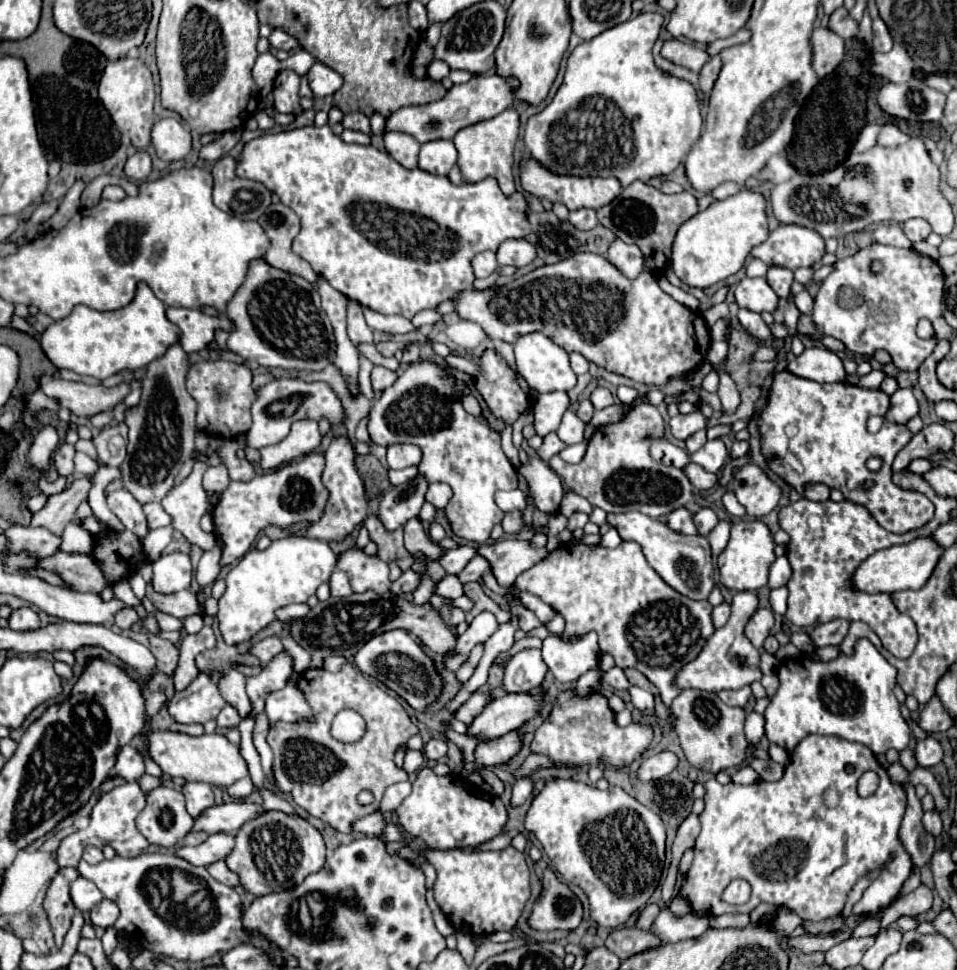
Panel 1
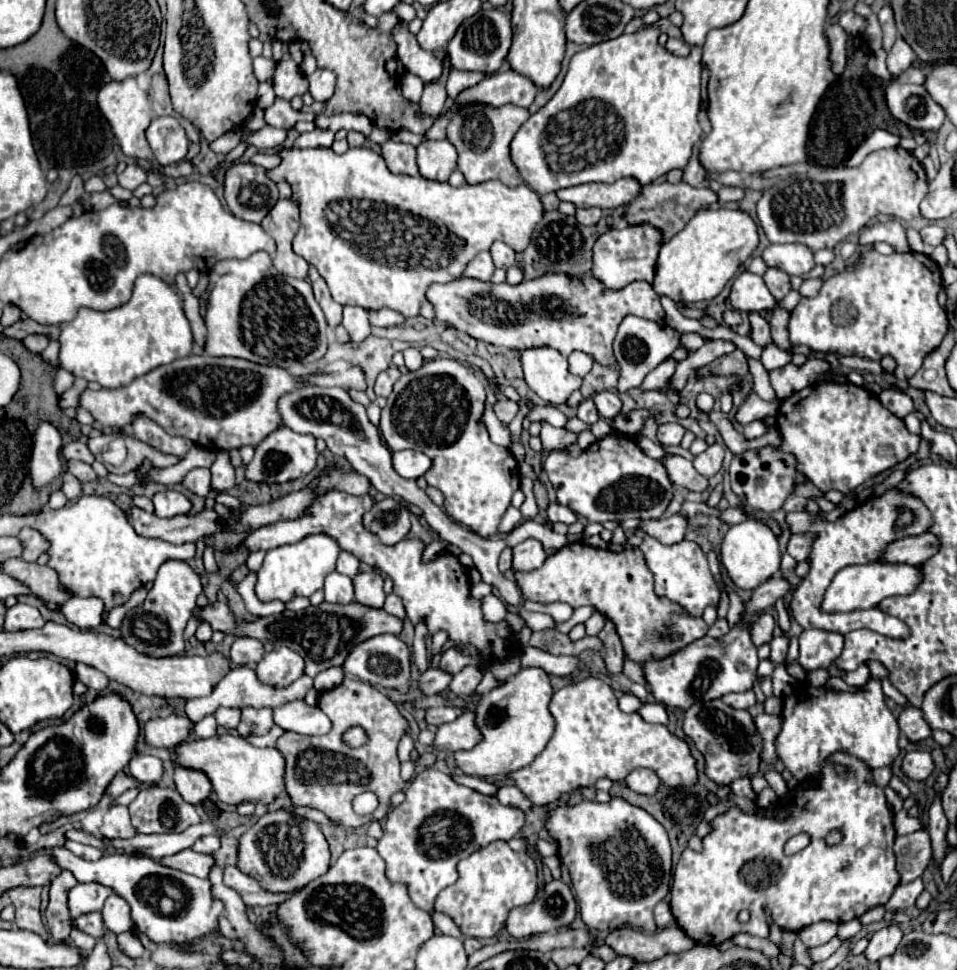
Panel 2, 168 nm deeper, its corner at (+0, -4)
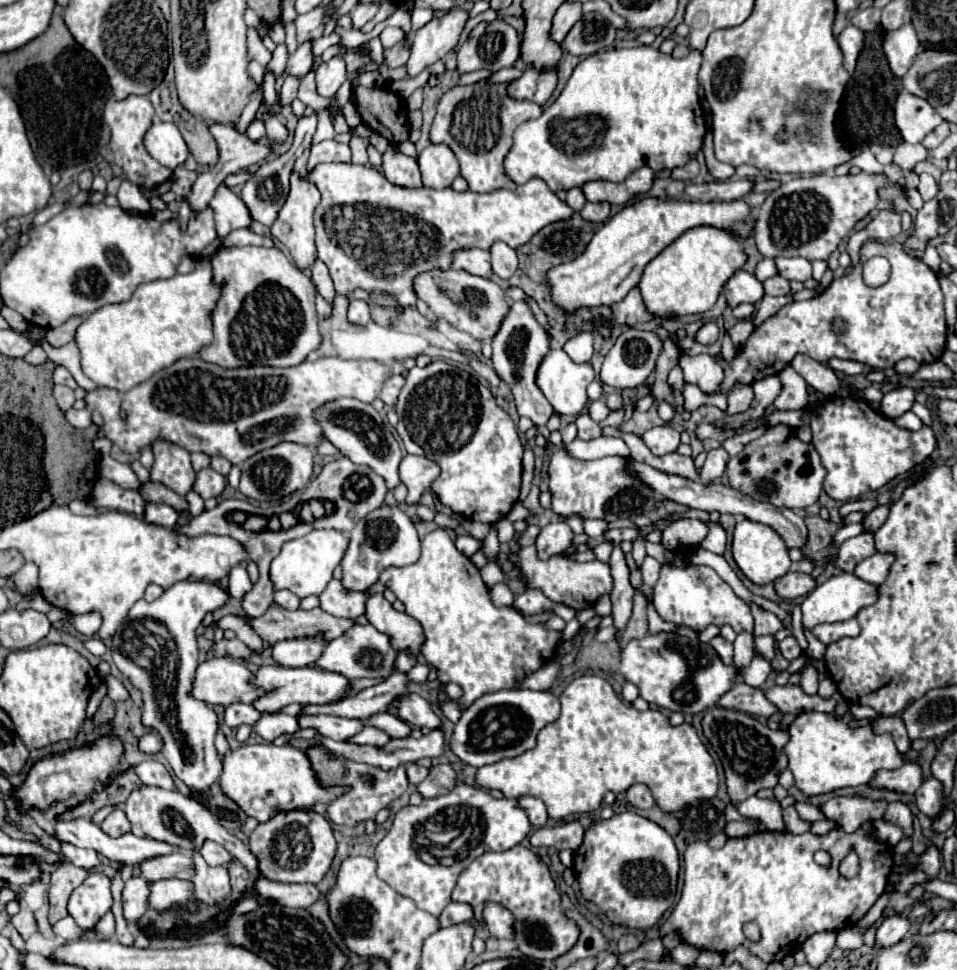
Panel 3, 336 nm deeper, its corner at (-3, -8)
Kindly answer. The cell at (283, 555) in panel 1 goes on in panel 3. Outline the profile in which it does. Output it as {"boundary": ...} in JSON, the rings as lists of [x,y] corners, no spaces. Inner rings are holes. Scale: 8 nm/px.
{"boundary":[[[314,529],[304,537],[284,543],[280,555],[272,561],[270,567],[270,579],[274,583],[274,589],[276,591],[290,589],[298,597],[320,595],[328,585],[328,581],[332,579],[332,571],[342,561],[346,549],[348,549],[348,537],[342,531],[334,529]]]}

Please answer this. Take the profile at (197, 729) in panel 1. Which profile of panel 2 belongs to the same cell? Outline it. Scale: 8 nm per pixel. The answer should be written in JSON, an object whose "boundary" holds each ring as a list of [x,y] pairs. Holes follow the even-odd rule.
{"boundary":[[[169,715],[165,719],[151,719],[145,725],[145,737],[153,747],[173,749],[175,745],[187,741],[193,733],[193,723],[181,715]]]}

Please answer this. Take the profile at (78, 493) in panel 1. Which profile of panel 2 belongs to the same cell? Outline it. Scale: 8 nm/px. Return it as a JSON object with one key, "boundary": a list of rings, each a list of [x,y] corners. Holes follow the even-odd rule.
{"boundary":[[[23,527],[23,531],[19,531],[17,537],[25,545],[25,549],[23,549],[23,559],[25,561],[37,561],[37,557],[41,553],[45,553],[47,547],[51,547],[51,543],[47,543],[45,535],[35,531],[35,529],[31,529],[31,527]]]}

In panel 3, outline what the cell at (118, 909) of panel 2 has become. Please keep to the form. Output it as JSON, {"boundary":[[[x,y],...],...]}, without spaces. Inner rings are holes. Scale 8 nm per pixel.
{"boundary":[[[130,877],[124,883],[124,891],[122,891],[122,899],[124,899],[124,917],[126,921],[138,923],[138,919],[144,915],[144,911],[148,909],[148,899],[150,895],[150,881],[142,879],[142,877]]]}

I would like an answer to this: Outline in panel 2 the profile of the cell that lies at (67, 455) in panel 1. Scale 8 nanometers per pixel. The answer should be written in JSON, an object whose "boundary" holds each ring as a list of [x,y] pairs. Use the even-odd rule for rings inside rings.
{"boundary":[[[73,441],[69,445],[65,445],[61,449],[61,455],[69,461],[69,459],[79,459],[79,461],[85,461],[85,463],[93,463],[93,453],[87,449],[85,443],[81,441]]]}

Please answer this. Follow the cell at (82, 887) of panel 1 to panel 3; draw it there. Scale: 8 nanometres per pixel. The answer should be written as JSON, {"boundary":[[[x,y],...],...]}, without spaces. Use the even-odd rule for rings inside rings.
{"boundary":[[[90,873],[82,885],[78,885],[70,897],[68,913],[82,929],[92,929],[104,913],[112,907],[110,877],[104,873]]]}

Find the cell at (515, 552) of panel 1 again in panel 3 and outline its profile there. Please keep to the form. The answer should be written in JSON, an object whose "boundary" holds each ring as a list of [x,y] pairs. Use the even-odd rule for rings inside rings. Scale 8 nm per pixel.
{"boundary":[[[556,521],[556,523],[542,527],[542,531],[536,539],[538,557],[548,559],[552,555],[566,551],[572,545],[572,539],[574,539],[574,531],[566,525],[566,521]]]}

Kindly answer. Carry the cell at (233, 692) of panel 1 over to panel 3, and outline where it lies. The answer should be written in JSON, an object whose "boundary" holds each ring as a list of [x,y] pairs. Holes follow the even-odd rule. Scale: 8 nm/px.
{"boundary":[[[274,713],[274,715],[262,715],[260,721],[254,725],[254,731],[264,737],[266,741],[274,741],[276,737],[288,733],[296,733],[300,731],[302,727],[298,725],[298,719],[296,717],[290,717],[290,715],[284,715],[284,713]]]}

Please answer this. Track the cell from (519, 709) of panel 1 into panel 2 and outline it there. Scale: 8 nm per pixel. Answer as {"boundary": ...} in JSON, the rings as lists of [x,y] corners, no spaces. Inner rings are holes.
{"boundary":[[[471,703],[469,711],[461,715],[457,721],[441,725],[439,731],[435,733],[433,749],[455,753],[455,751],[467,751],[475,747],[479,739],[483,739],[483,735],[479,735],[479,727],[475,727],[475,707],[477,703]]]}

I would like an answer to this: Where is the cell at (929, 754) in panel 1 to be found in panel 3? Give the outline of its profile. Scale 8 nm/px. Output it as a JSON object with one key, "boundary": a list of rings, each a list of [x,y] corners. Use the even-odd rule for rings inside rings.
{"boundary":[[[904,763],[894,771],[878,771],[874,779],[868,783],[876,789],[896,791],[896,793],[914,793],[922,783],[922,769],[916,763]]]}

